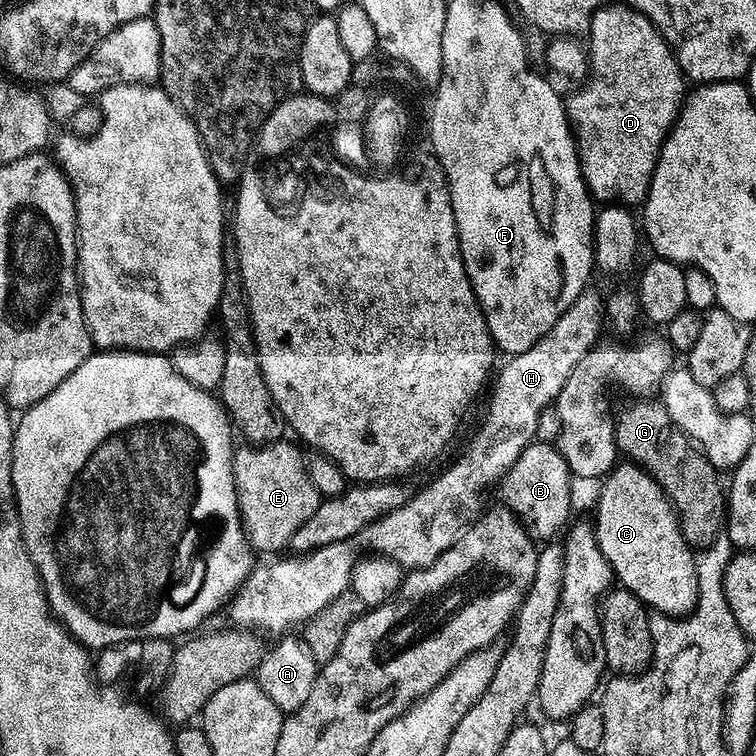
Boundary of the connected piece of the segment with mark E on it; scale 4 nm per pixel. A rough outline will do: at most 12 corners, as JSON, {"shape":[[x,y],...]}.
{"shape":[[289,442],[237,447],[236,501],[257,553],[318,510]]}

